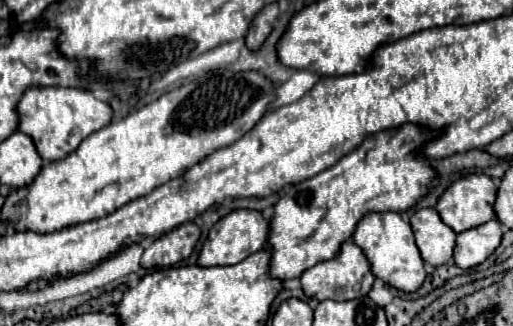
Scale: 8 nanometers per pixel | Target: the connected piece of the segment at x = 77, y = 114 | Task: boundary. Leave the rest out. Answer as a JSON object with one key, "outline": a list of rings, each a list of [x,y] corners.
{"outline":[[[29,87],[17,103],[19,131],[29,135],[37,153],[45,161],[57,161],[73,153],[91,133],[99,131],[111,121],[111,107],[91,95],[87,89],[77,87]]]}

